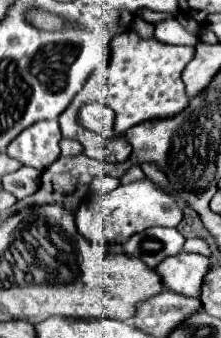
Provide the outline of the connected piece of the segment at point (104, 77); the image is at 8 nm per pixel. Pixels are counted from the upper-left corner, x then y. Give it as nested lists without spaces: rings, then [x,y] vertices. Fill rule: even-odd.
[[[125,31],[113,37],[111,41],[111,59],[105,71],[97,69],[91,79],[87,79],[85,87],[75,95],[73,103],[59,115],[59,127],[63,137],[77,139],[85,155],[93,159],[103,159],[111,163],[121,163],[127,159],[127,143],[125,143],[125,131],[141,121],[149,119],[161,119],[161,117],[173,117],[181,113],[189,97],[185,91],[185,85],[181,79],[183,67],[191,61],[194,55],[194,48],[185,45],[171,45],[157,41],[155,37],[143,39],[135,31]],[[85,103],[105,103],[115,111],[115,125],[113,131],[117,137],[103,139],[95,131],[85,131],[81,123],[77,123],[77,111]]]

